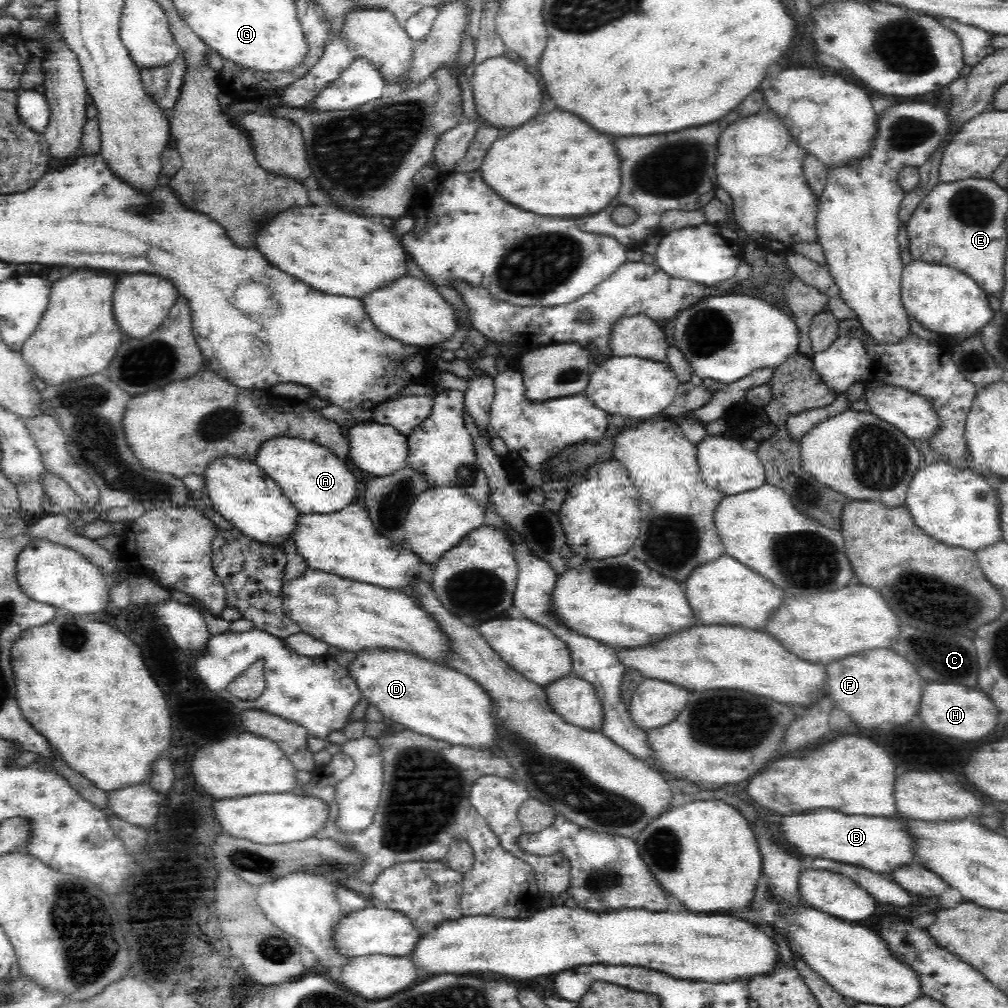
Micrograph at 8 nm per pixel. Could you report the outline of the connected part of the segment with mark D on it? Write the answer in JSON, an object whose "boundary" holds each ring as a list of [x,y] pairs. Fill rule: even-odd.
{"boundary":[[[374,646],[356,648],[346,674],[383,716],[406,729],[452,745],[490,748],[494,727],[490,721],[490,699],[466,675],[433,658],[424,658],[401,648]]]}

